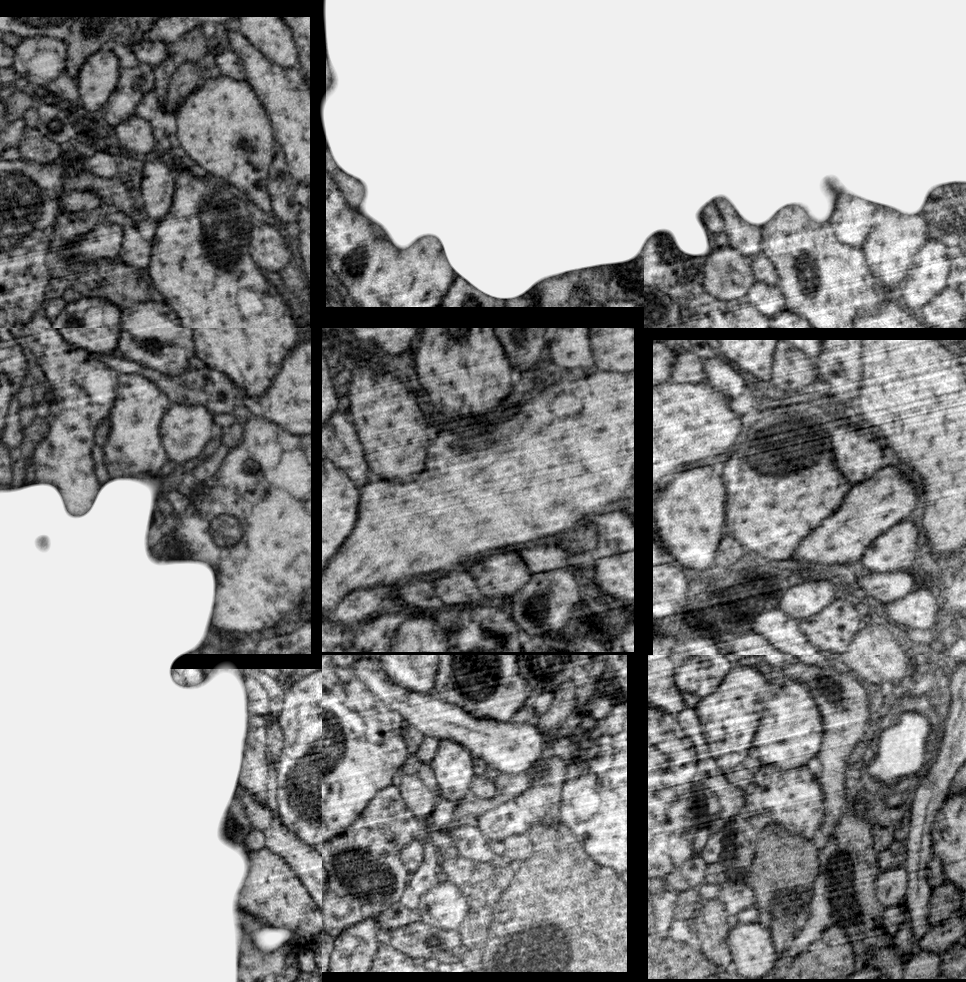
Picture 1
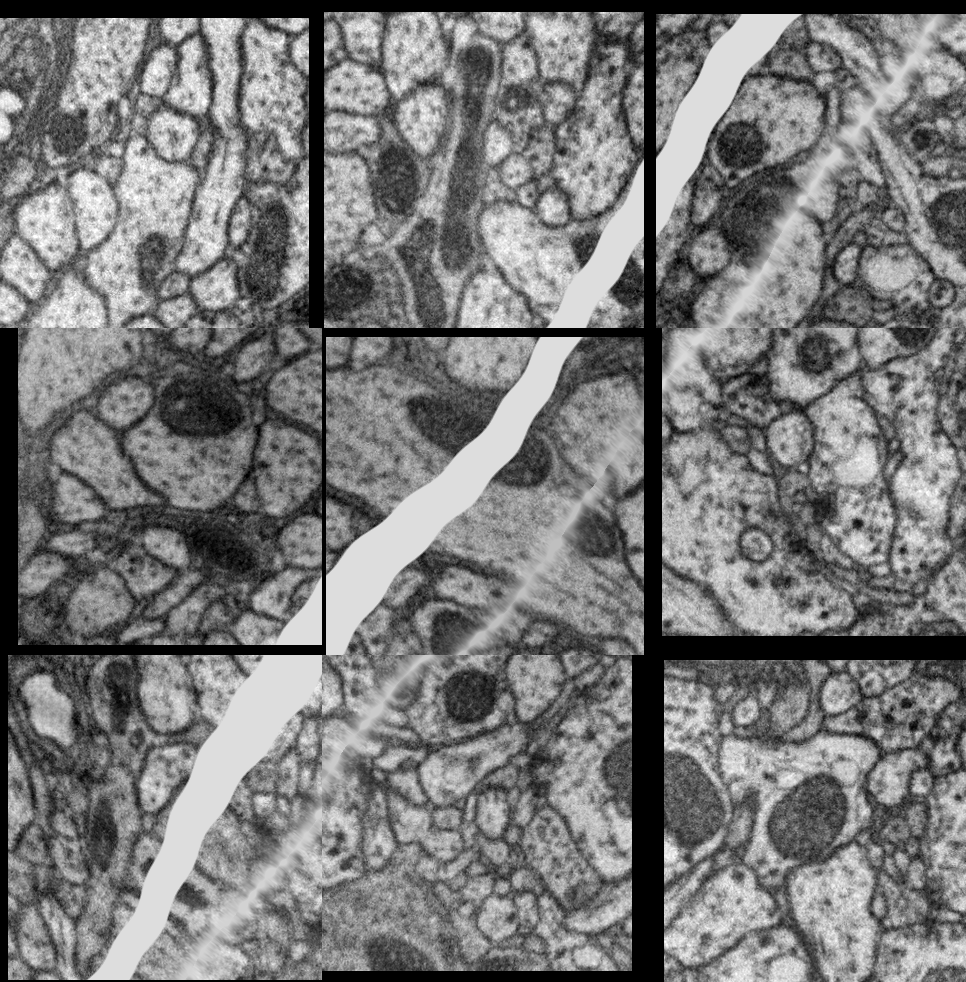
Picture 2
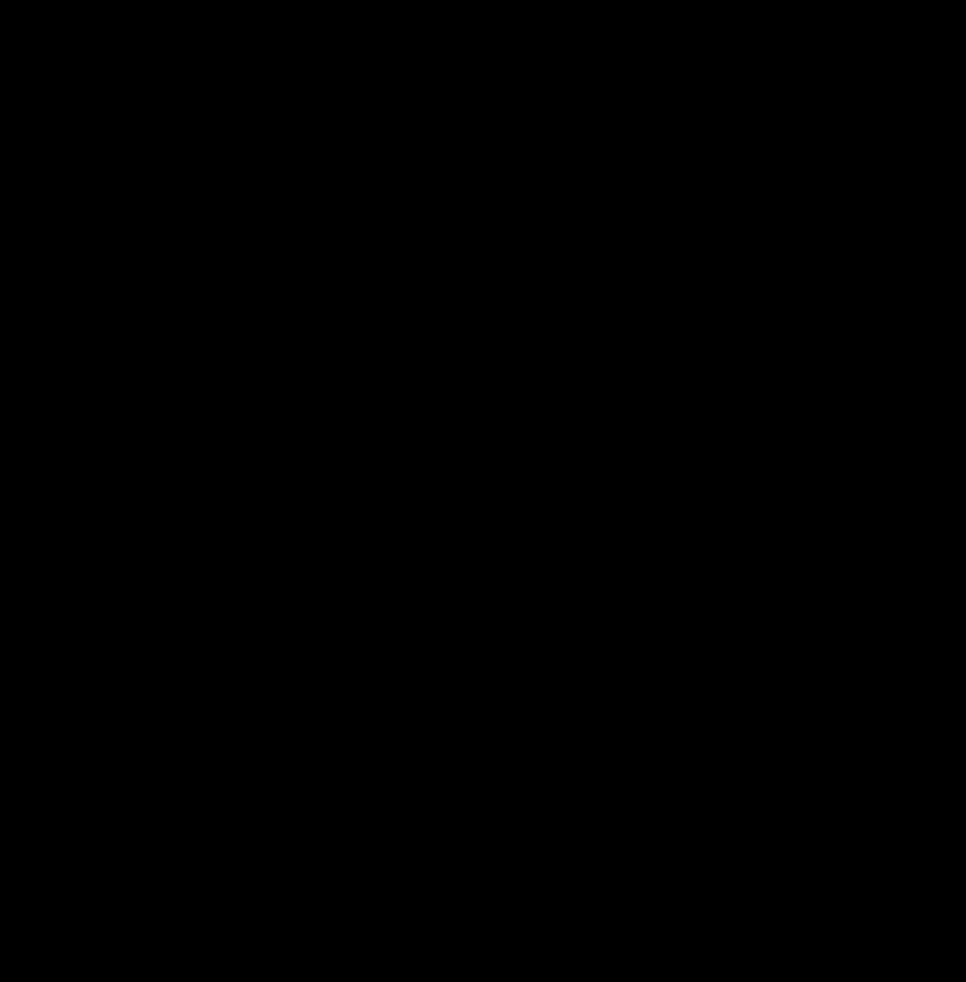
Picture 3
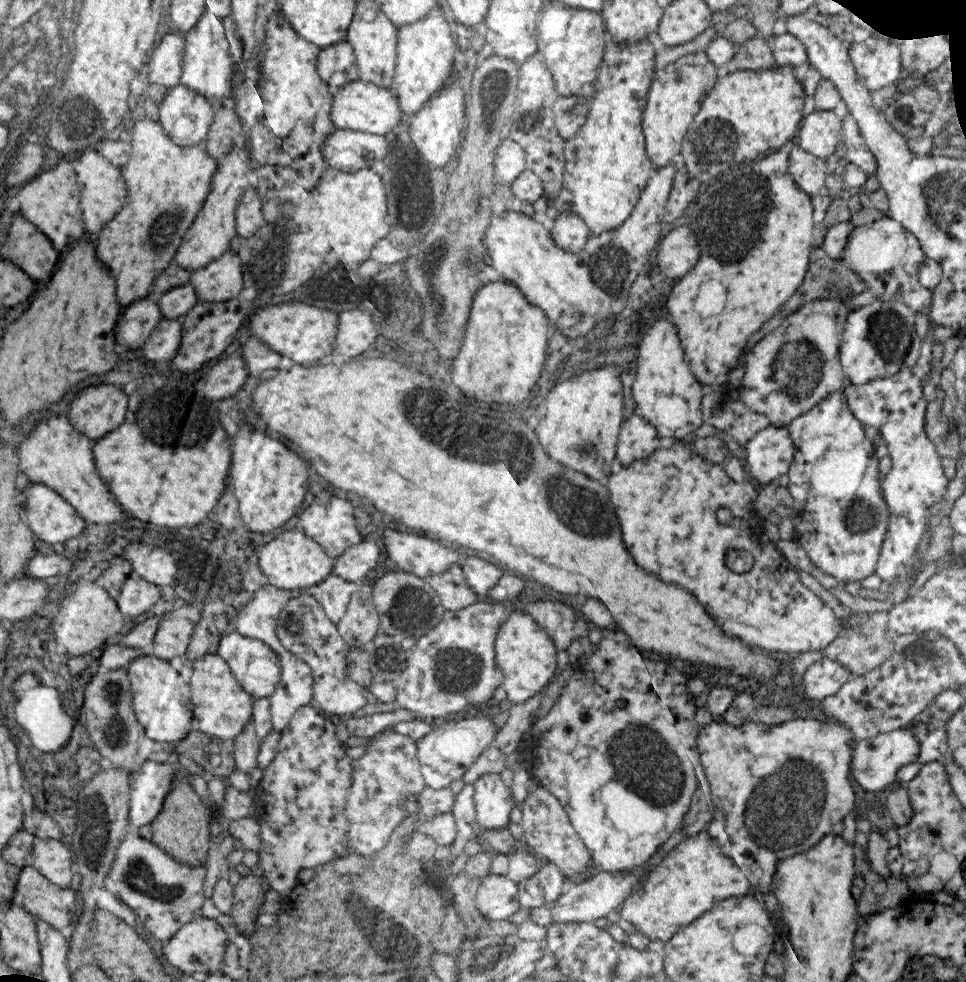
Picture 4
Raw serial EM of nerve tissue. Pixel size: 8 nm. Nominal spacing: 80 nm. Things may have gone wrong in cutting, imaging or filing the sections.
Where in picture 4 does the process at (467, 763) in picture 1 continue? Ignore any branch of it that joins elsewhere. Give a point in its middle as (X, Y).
(493, 803)

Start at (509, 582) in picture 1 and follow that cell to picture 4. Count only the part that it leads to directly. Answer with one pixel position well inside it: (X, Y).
(415, 555)

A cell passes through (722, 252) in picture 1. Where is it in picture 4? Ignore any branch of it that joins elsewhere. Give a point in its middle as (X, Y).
(219, 282)

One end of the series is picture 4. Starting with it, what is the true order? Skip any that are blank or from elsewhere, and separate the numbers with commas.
4, 2, 1

